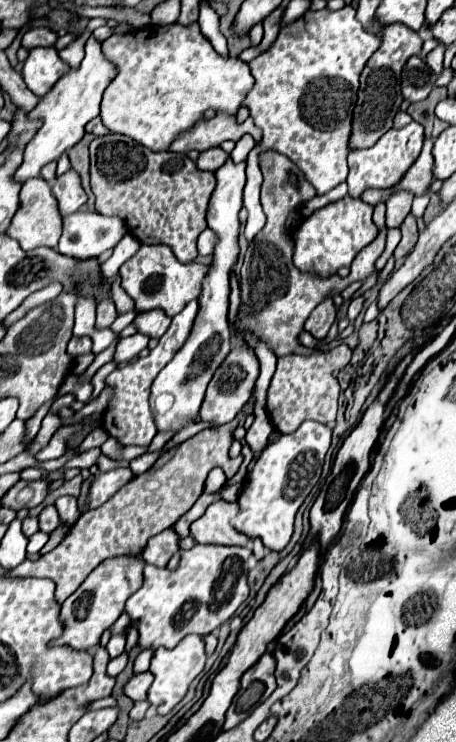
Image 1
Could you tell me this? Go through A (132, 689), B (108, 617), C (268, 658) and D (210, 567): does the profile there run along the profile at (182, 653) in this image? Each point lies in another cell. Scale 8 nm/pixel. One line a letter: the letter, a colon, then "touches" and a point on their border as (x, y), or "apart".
A: touches (151, 683)
B: apart
C: apart
D: touches (179, 641)

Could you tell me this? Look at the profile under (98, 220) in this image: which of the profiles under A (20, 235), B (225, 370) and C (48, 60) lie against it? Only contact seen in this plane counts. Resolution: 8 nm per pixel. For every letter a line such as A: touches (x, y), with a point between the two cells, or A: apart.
A: touches (61, 233)
B: apart
C: apart

